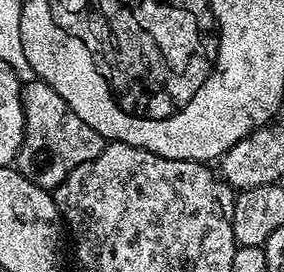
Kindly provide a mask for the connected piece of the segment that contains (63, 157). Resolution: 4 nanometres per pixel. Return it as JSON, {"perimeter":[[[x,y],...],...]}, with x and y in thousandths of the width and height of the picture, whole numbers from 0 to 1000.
{"perimeter":[[[106,290],[77,316],[77,390],[85,393],[85,511],[56,581],[56,618],[127,688],[165,702],[201,695],[282,599],[338,585],[352,555],[380,529],[377,507],[356,504],[338,467],[310,467],[169,305]]]}

